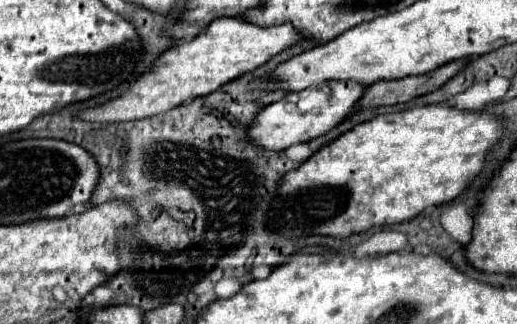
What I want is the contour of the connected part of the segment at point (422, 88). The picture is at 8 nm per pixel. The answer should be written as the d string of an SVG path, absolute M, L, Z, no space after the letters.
M470 58L448 62L428 74L422 76L406 76L400 80L382 80L368 88L368 92L360 100L360 108L364 106L388 106L388 104L400 104L408 102L416 96L428 94L438 90L442 84L446 84L450 78L454 78L458 72L462 72L470 64Z

